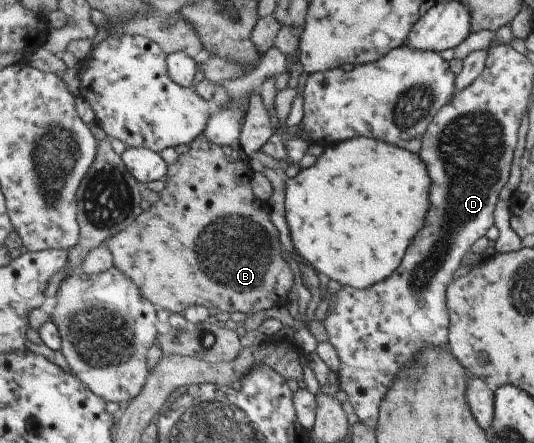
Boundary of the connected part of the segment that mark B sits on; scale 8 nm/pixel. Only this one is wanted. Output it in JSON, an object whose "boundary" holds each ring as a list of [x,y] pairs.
{"boundary":[[[201,135],[195,139],[190,146],[189,151],[180,155],[176,164],[169,165],[168,175],[166,176],[167,189],[160,193],[160,199],[151,205],[147,212],[144,212],[131,226],[117,235],[113,235],[107,242],[109,251],[113,253],[114,266],[125,273],[125,277],[129,277],[143,293],[143,297],[147,301],[151,301],[155,306],[167,310],[169,313],[185,313],[195,305],[207,307],[212,313],[219,318],[224,318],[230,313],[249,313],[255,314],[258,311],[267,311],[273,306],[286,305],[288,303],[287,295],[293,288],[293,269],[288,267],[283,247],[281,247],[281,239],[279,239],[279,229],[275,227],[275,223],[271,221],[269,208],[265,201],[256,197],[253,189],[249,187],[251,177],[253,177],[253,169],[249,165],[249,157],[241,150],[241,159],[229,159],[227,149],[211,143],[205,135]]]}

